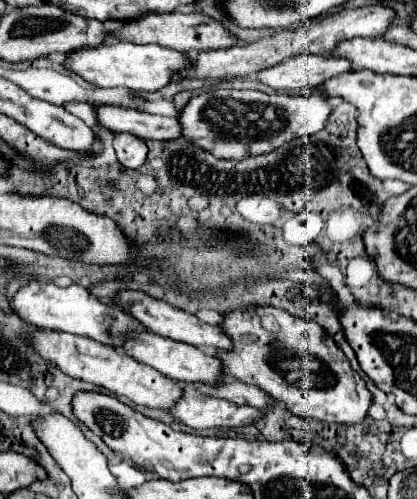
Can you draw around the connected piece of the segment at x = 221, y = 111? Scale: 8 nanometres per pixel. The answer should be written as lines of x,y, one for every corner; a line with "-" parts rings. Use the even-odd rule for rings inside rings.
208,90
188,100
188,104
180,110
178,122
182,128
182,136
188,142
204,148
212,156
224,160
244,160
246,156
268,154
296,136
310,136
320,132
326,124
326,118
332,112
326,100
328,96
324,94
288,96
288,94
264,94
258,90

